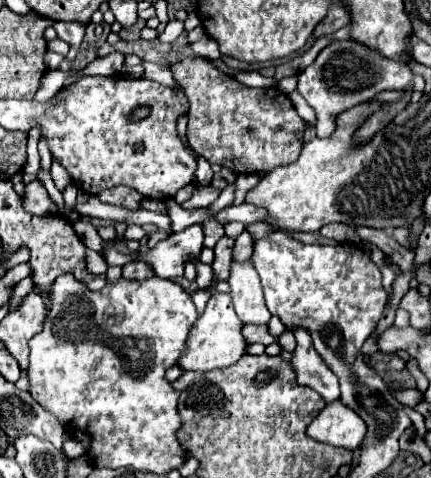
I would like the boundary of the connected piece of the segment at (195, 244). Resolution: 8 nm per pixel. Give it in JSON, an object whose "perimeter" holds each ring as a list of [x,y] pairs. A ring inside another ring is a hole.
{"perimeter":[[[194,224],[180,234],[168,234],[166,240],[160,240],[148,252],[138,252],[136,256],[122,254],[118,250],[106,250],[106,262],[114,264],[128,264],[128,262],[144,262],[148,264],[156,276],[160,278],[180,278],[184,274],[184,264],[198,258],[202,250],[204,232],[200,224]]]}

